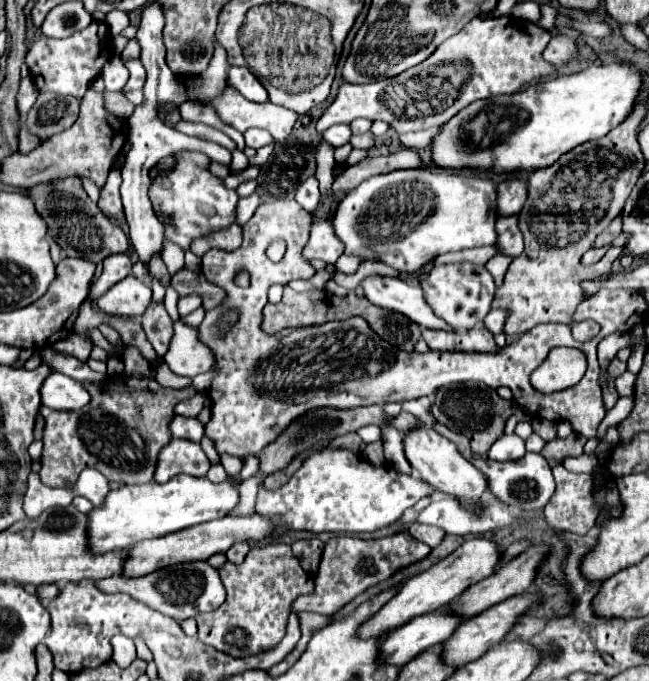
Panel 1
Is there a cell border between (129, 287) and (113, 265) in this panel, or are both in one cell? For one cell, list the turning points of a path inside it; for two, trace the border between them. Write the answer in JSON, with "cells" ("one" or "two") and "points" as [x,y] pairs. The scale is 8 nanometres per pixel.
{"cells":"two","points":[[96,302],[114,284],[121,282],[124,278],[131,275]]}

